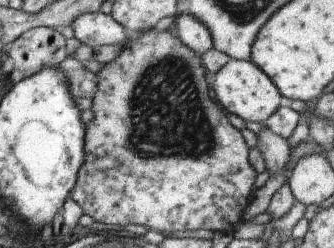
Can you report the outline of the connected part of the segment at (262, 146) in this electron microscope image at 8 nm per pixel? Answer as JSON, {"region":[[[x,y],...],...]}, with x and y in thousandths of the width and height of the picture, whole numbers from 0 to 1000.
{"region":[[[799,512],[787,516],[766,556],[766,597],[787,641],[802,718],[826,710],[859,669],[865,645],[868,605],[859,573]]]}

